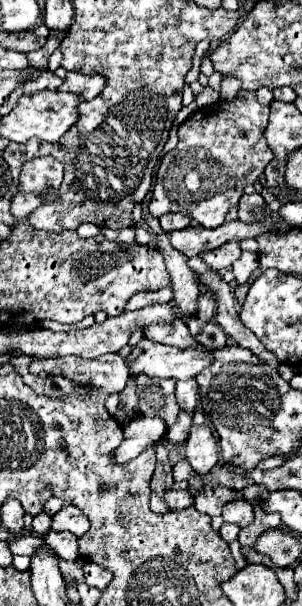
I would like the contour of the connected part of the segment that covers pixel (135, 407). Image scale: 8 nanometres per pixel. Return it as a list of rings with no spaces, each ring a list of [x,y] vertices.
[[[129,378],[127,386],[119,392],[119,402],[121,402],[129,420],[143,418],[143,414],[139,410],[139,398],[137,398],[137,392],[135,392],[135,380],[133,378]]]

